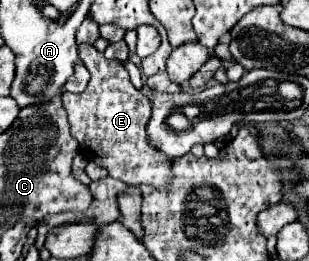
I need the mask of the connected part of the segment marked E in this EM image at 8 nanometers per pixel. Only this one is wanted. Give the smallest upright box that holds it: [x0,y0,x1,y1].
[64,43,170,187]

